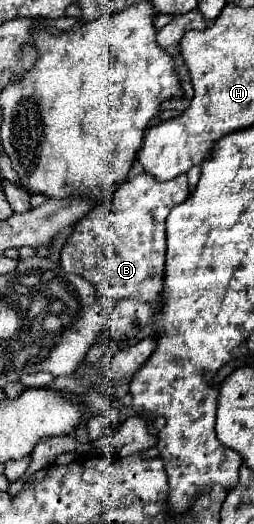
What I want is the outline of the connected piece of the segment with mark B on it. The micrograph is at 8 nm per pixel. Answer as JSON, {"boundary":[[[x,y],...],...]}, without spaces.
{"boundary":[[[147,173],[127,179],[119,185],[111,207],[97,205],[87,213],[87,217],[77,221],[61,249],[61,267],[67,273],[91,281],[103,297],[115,301],[135,297],[137,301],[147,301],[159,309],[167,255],[165,219],[169,209],[183,203],[185,197],[189,197],[187,175],[179,175],[165,183],[147,177]]]}

